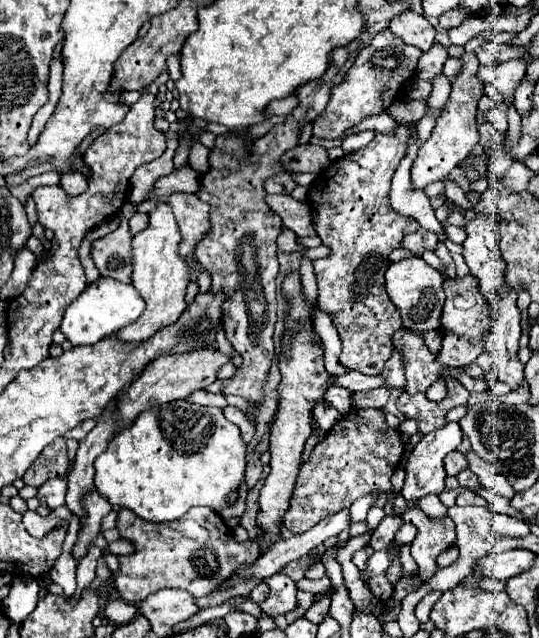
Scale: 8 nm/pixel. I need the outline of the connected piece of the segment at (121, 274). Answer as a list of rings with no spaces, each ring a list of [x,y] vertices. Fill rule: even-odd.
[[[126,203],[120,210],[121,222],[117,231],[93,241],[91,257],[103,277],[113,277],[121,283],[131,283],[131,233],[129,219],[137,212],[137,207]]]

